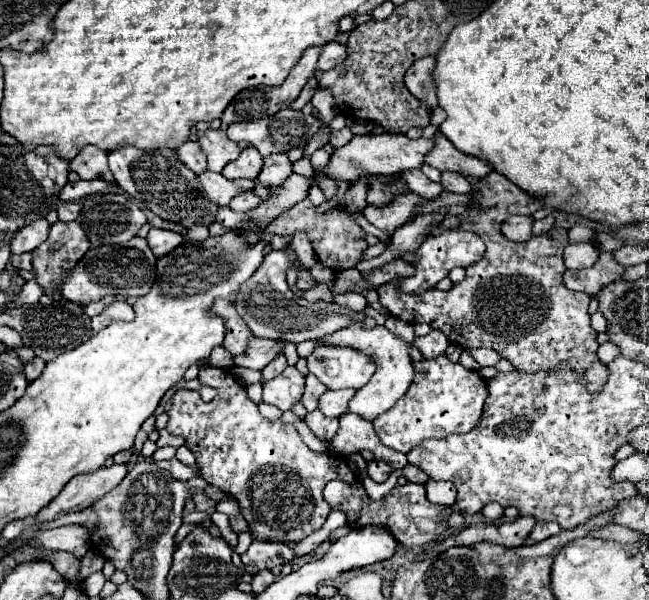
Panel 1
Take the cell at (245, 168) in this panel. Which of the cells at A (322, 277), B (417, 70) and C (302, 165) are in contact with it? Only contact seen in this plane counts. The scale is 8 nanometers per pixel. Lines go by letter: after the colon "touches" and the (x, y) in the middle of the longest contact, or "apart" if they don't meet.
A: apart
B: apart
C: apart

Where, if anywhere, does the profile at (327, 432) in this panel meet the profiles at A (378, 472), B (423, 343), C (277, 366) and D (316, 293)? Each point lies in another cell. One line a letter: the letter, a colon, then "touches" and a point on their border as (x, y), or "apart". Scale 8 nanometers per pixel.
A: apart
B: apart
C: apart
D: apart

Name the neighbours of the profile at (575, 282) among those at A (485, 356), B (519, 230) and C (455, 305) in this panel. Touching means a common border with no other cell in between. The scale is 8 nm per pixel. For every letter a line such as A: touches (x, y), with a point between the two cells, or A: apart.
A: apart
B: apart
C: touches (573, 289)

